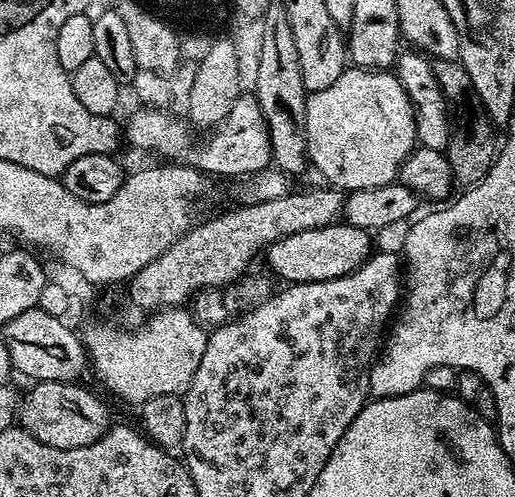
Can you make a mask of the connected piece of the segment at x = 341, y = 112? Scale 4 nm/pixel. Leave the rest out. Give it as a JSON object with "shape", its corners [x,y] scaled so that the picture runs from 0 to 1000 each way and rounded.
{"shape":[[[676,137],[652,161],[652,169],[645,169],[627,181],[608,183],[594,199],[594,270],[598,326],[604,336],[612,334],[629,356],[635,358],[643,376],[654,378],[666,386],[683,382],[713,382],[715,378],[738,378],[740,374],[759,372],[773,356],[773,340],[784,330],[784,322],[808,300],[812,276],[808,274],[808,241],[804,239],[804,219],[792,201],[792,193],[784,185],[784,177],[777,169],[771,147],[757,141],[705,141],[701,137]]]}

